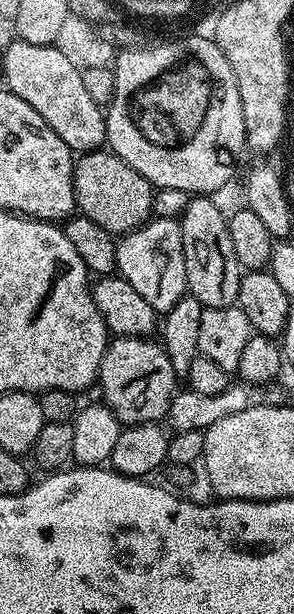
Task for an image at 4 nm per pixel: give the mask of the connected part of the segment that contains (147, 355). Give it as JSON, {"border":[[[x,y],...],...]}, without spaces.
{"border":[[[117,336],[109,339],[98,377],[98,389],[103,403],[111,408],[121,425],[154,424],[163,421],[170,402],[178,391],[178,373],[168,357],[163,343],[146,336]]]}

